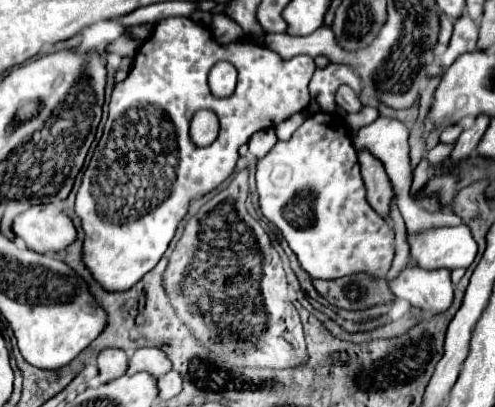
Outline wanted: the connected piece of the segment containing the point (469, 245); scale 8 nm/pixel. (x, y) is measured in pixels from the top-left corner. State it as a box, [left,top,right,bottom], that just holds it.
[406,224,476,268]

